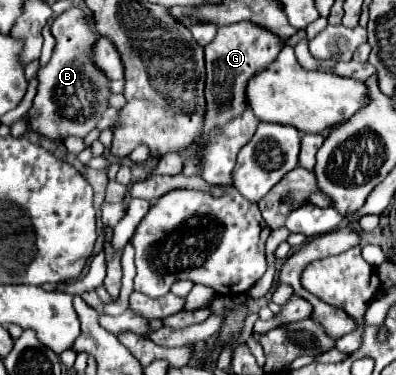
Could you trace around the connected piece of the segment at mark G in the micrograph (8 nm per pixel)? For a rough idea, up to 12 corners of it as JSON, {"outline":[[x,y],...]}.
{"outline":[[255,23],[205,47],[205,129],[245,107],[247,81],[283,49]]}

